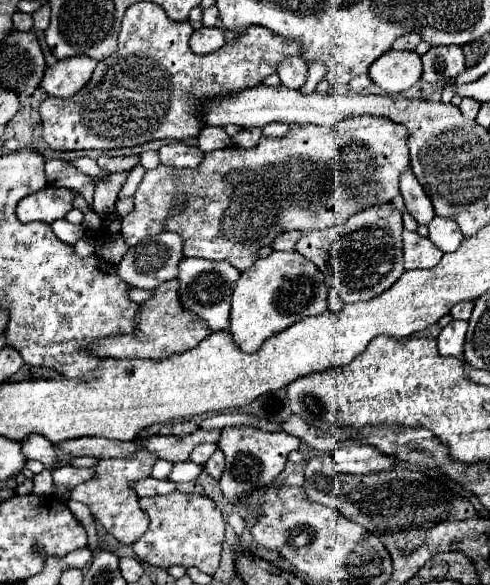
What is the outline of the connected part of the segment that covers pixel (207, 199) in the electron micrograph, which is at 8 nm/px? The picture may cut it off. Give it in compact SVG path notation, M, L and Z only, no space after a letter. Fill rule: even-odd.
M350 116L334 126L294 124L282 138L260 138L260 144L244 150L228 146L208 152L196 168L156 166L148 170L134 194L134 210L122 216L122 236L128 246L142 238L164 230L182 236L184 256L208 260L228 260L236 270L244 272L256 260L256 252L270 246L274 236L286 230L326 230L342 224L356 212L390 204L400 194L400 176L410 168L408 136L402 124L394 124L382 116ZM184 196L182 208L174 206L174 198Z

